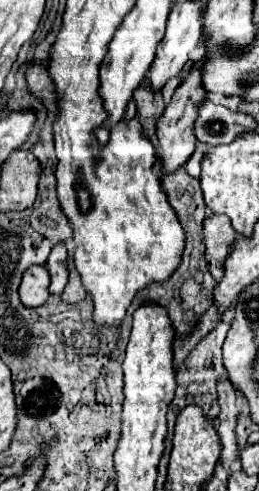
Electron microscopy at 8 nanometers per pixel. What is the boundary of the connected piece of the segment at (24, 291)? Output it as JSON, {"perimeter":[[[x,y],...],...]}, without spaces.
{"perimeter":[[[32,265],[30,269],[26,269],[26,273],[22,275],[22,281],[20,281],[20,287],[18,287],[22,305],[26,305],[26,307],[44,305],[50,297],[48,285],[50,285],[50,273],[46,267]]]}

